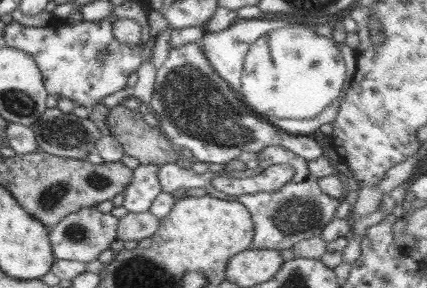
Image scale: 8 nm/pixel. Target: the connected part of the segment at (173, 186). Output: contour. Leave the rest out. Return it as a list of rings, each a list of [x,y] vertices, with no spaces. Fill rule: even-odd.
[[[175,163],[160,165],[158,169],[158,179],[162,192],[172,194],[183,188],[185,188],[185,190],[199,188],[205,189],[211,197],[221,197],[221,199],[227,201],[227,195],[221,193],[221,191],[217,191],[217,189],[211,185],[213,177],[217,177],[217,173],[213,173],[213,171],[209,171],[209,173],[195,173],[191,167],[183,168]]]

